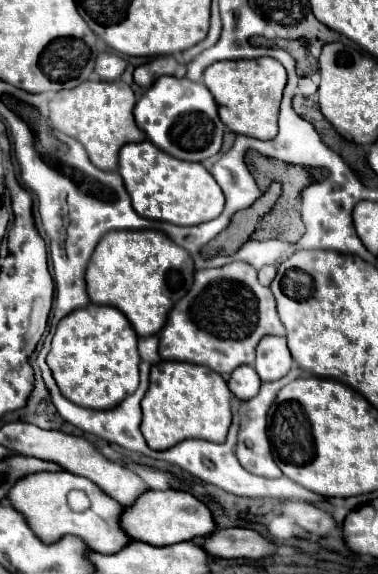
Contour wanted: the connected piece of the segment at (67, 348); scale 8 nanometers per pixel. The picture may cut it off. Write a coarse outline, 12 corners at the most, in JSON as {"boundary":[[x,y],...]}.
{"boundary":[[111,305],[59,321],[47,365],[69,401],[113,409],[139,385],[137,333]]}

